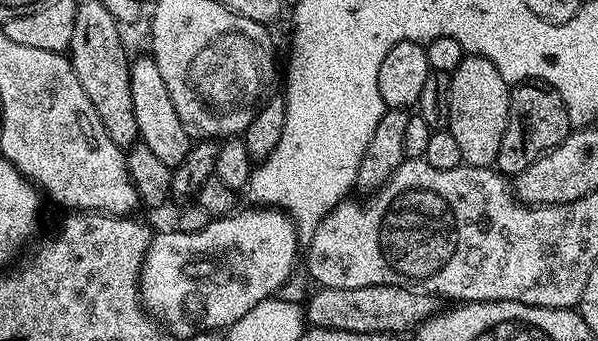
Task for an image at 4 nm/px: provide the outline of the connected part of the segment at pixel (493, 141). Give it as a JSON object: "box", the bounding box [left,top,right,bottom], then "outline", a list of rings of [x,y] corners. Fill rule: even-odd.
{"box":[447,54,511,167],"outline":[[[464,54],[461,65],[450,72],[449,85],[449,121],[447,130],[453,133],[457,146],[461,148],[461,157],[464,164],[469,167],[491,167],[495,162],[497,153],[501,149],[501,141],[505,137],[505,129],[509,121],[509,105],[511,104],[511,87],[497,73],[497,65],[480,55]]]}

